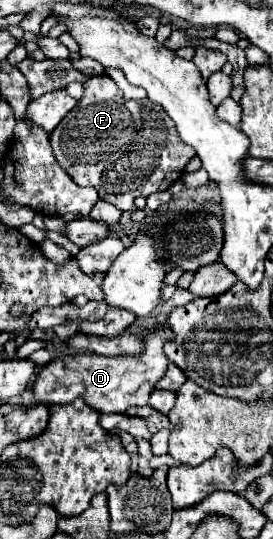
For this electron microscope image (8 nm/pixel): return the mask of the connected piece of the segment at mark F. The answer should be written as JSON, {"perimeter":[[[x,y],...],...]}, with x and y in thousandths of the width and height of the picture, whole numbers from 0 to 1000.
{"perimeter":[[[95,108],[66,119],[66,130],[95,141],[110,163],[139,163],[139,160],[161,163],[168,160],[168,134],[183,134],[176,137],[176,163],[183,163],[183,145],[212,145],[212,148],[227,145],[227,148],[242,148],[242,156],[264,152],[264,148],[308,152],[308,163],[315,163],[308,182],[293,186],[293,193],[271,197],[271,204],[249,208],[249,215],[190,245],[190,278],[198,278],[198,289],[205,289],[212,304],[249,319],[249,327],[286,345],[352,349],[374,371],[418,378],[447,393],[484,390],[491,371],[505,364],[549,364],[549,360],[615,353],[623,341],[645,338],[674,323],[681,304],[718,286],[696,271],[681,271],[652,256],[637,226],[608,215],[593,197],[557,193],[542,182],[535,186],[454,189],[454,178],[447,178],[440,163],[425,160],[425,152],[403,141],[315,145],[286,130],[264,126],[256,111],[154,111],[154,115],[139,115],[139,111]]]}

